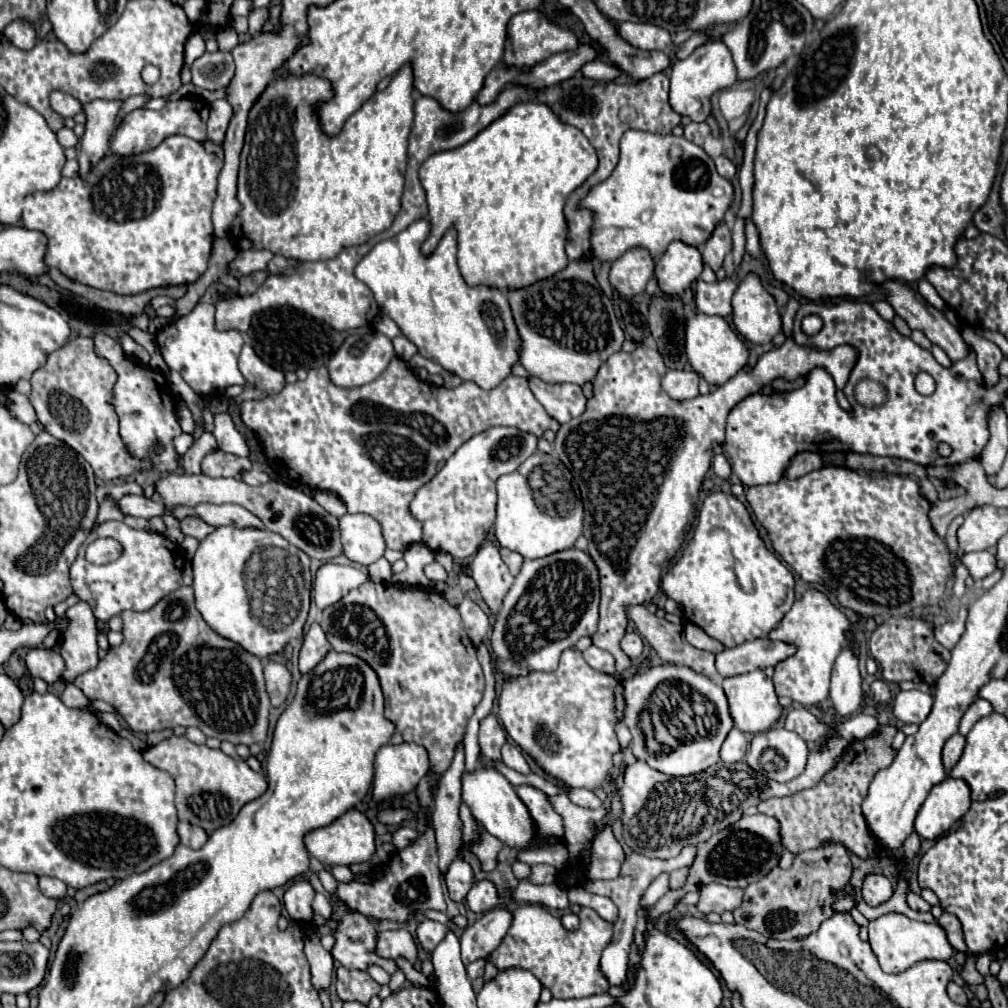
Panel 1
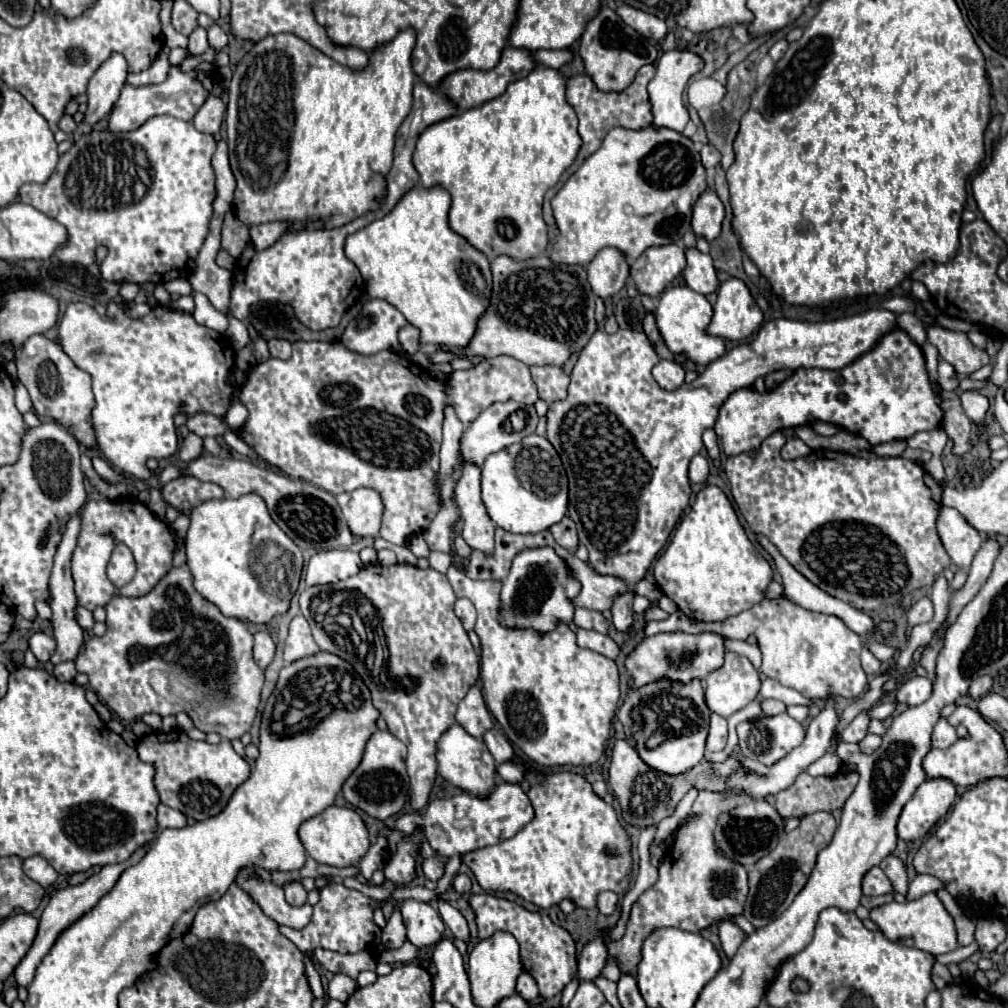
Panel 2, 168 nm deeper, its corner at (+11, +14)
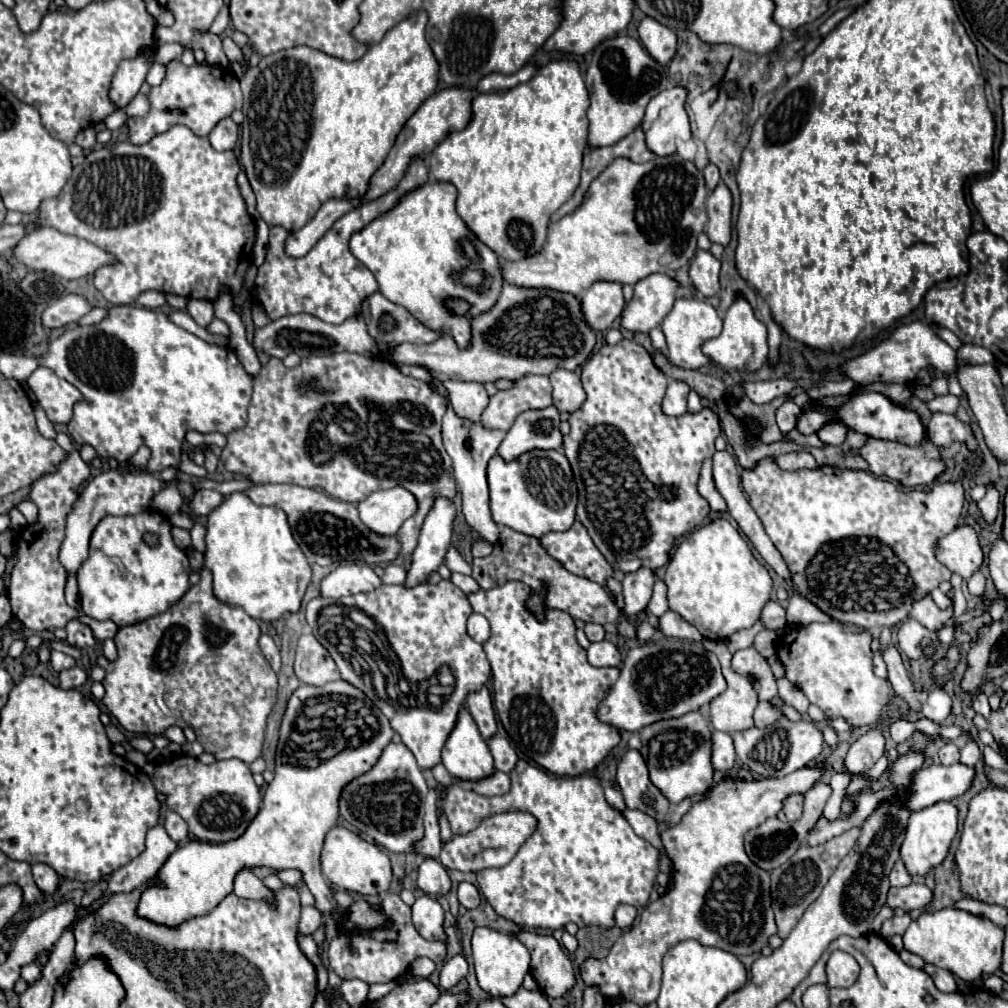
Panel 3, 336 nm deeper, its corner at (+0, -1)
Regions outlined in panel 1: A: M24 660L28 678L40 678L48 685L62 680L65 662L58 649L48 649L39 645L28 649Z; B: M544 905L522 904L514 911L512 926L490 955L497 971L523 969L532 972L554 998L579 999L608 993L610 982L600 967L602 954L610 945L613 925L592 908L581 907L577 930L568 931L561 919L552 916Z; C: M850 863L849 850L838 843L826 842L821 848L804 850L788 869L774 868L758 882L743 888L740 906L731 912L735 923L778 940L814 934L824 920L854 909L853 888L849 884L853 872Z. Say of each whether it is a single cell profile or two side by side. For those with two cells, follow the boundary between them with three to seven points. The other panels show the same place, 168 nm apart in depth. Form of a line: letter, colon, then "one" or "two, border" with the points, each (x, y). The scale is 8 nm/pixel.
A: one
B: one
C: two, border (849, 885), (846, 885), (835, 894), (832, 907), (837, 912)

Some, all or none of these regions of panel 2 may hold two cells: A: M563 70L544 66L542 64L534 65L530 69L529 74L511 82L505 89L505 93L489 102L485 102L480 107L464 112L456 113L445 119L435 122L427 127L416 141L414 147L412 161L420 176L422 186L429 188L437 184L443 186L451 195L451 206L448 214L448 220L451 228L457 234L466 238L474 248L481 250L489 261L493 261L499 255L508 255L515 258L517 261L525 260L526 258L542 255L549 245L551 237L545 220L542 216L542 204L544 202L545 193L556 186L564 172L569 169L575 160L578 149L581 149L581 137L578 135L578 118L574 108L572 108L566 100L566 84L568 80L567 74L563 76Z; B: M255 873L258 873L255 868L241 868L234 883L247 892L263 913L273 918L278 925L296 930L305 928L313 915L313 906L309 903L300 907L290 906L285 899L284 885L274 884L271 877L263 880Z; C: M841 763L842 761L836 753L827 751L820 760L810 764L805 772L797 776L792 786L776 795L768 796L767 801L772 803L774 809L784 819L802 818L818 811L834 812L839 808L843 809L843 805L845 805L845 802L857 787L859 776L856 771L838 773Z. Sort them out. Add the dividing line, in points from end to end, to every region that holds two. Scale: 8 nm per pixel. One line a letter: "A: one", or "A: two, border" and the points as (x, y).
A: one
B: one
C: two, border (805, 771), (814, 776), (831, 776), (837, 773)

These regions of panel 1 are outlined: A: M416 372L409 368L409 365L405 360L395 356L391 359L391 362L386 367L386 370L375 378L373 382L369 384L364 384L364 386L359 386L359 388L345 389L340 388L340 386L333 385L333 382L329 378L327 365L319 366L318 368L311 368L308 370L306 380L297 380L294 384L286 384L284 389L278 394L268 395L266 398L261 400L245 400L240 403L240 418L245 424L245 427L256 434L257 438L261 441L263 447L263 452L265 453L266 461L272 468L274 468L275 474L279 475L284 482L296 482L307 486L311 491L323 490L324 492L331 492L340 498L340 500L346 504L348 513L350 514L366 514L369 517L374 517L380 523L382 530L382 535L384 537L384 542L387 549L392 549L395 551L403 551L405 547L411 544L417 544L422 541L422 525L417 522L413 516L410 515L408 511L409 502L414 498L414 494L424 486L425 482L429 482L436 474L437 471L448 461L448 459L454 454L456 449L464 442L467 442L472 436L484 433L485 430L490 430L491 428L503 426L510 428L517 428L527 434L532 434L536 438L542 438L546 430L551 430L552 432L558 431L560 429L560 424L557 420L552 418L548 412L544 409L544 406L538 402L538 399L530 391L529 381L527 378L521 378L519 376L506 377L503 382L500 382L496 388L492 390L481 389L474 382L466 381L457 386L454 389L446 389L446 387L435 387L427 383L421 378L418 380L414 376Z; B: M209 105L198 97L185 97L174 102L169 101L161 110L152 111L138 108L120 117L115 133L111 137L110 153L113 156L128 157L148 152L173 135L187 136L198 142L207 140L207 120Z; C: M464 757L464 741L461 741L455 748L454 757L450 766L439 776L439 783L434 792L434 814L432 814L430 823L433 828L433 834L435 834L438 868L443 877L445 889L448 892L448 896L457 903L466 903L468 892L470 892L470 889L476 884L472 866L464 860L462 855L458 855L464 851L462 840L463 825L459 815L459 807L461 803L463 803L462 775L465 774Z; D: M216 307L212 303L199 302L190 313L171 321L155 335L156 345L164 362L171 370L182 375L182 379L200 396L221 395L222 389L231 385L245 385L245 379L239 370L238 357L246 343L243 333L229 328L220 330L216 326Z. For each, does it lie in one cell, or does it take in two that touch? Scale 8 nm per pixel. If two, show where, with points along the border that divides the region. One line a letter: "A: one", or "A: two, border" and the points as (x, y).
A: one
B: one
C: two, border (459, 856), (449, 864), (442, 876)
D: one

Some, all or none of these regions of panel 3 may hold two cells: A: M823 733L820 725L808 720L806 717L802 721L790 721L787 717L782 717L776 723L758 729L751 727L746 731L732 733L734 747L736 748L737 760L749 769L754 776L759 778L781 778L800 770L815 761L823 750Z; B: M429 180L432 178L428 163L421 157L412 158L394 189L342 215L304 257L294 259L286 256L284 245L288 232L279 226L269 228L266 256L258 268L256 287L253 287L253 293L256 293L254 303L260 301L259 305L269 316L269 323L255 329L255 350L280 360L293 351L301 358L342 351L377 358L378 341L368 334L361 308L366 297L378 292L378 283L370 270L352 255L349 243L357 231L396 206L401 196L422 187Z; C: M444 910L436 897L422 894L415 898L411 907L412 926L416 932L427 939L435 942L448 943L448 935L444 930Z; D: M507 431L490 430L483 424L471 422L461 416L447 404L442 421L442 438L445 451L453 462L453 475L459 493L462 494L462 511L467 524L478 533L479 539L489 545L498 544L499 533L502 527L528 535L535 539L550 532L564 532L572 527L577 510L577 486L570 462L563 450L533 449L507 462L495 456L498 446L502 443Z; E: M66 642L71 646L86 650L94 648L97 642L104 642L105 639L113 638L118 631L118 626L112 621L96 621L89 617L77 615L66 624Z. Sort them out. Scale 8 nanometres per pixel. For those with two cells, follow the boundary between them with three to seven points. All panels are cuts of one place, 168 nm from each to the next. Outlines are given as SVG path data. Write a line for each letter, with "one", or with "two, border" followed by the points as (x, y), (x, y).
A: one
B: two, border (360, 314), (352, 315), (339, 324), (304, 313), (288, 314), (269, 320)
C: one
D: two, border (494, 456), (487, 463), (486, 480), (491, 518), (500, 528)
E: two, border (82, 617), (81, 619), (91, 628), (93, 636), (98, 641)

